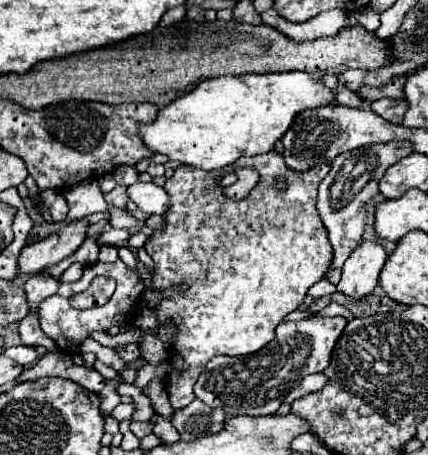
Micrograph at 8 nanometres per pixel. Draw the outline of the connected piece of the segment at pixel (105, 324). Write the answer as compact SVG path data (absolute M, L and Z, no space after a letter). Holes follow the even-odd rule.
M117 259L115 263L93 263L93 265L87 265L83 267L83 275L79 281L75 283L59 283L59 293L47 297L47 301L43 301L43 305L39 305L39 321L41 321L41 329L57 341L57 345L65 351L71 351L71 353L79 353L79 343L89 337L91 331L107 331L111 329L115 323L121 323L121 321L129 321L133 319L135 315L135 309L133 309L133 303L137 301L139 293L145 289L145 285L141 283L141 279L137 277L137 271L129 269L121 259ZM97 275L103 275L103 277L111 277L115 279L117 283L117 289L111 297L111 301L107 301L103 307L91 307L91 309L73 309L69 305L69 297L71 293L83 293L89 283L93 281L93 277Z

